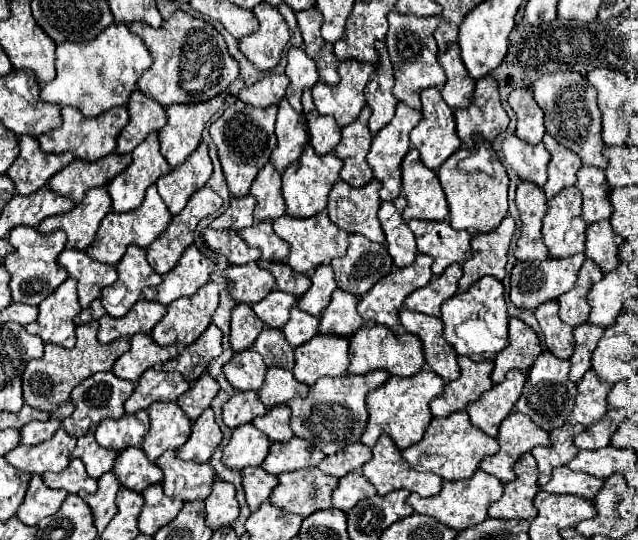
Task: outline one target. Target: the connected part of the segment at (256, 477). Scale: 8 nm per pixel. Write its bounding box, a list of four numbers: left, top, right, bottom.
[241,467,277,511]

